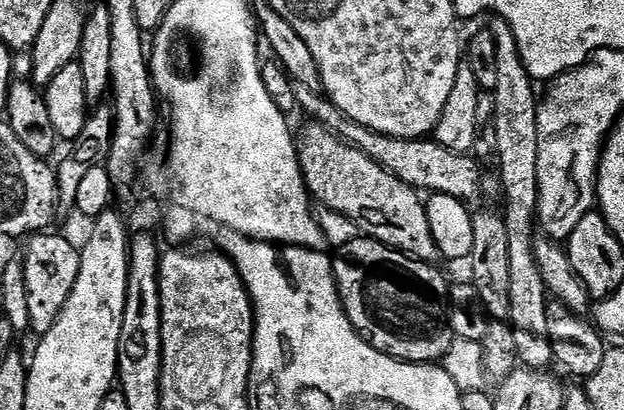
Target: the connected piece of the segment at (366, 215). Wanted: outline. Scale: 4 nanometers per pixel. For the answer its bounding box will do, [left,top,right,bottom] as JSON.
[297,121,441,263]

